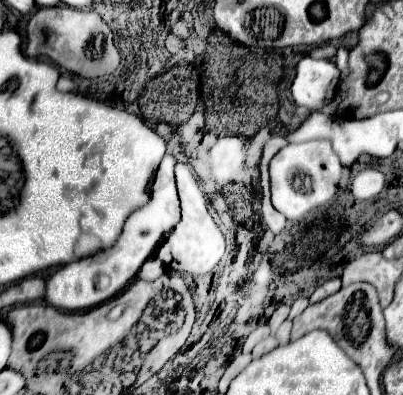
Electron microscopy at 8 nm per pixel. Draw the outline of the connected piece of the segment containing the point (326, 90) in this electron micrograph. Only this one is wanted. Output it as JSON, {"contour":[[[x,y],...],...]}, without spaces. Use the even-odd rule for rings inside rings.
{"contour":[[[305,55],[297,65],[297,77],[291,85],[291,93],[299,107],[321,109],[333,99],[337,81],[339,69],[335,63]]]}

